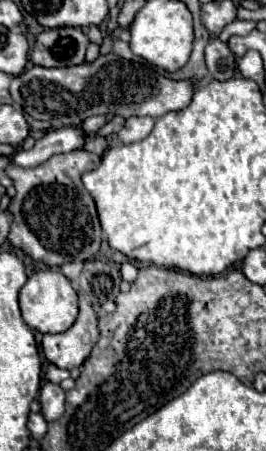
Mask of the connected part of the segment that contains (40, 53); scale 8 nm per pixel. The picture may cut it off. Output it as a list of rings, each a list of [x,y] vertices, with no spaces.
[[[55,28],[43,30],[33,46],[31,60],[37,66],[61,68],[75,66],[85,60],[85,48],[89,44],[87,34],[81,28]]]

